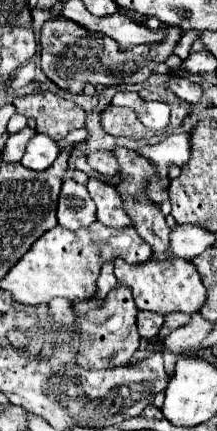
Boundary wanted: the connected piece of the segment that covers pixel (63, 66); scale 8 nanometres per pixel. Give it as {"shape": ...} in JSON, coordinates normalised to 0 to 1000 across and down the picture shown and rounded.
{"shape":[[[253,39],[226,44],[189,67],[189,160],[272,206],[309,216],[382,216],[401,193],[475,202],[558,193],[668,193],[705,169],[705,155],[797,123],[834,86],[834,67],[816,63],[770,63],[770,72],[779,81],[760,100],[631,104],[558,118],[539,100],[521,100],[521,90],[493,81],[429,81],[300,39]]]}

